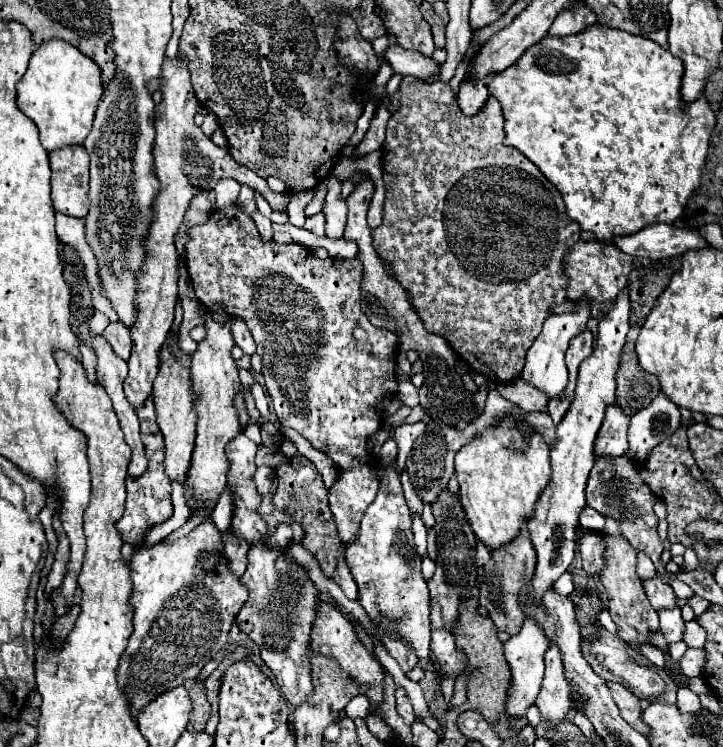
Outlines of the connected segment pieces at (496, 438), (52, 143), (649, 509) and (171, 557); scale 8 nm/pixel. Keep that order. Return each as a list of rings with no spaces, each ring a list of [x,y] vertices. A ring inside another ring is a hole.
[[[507,418],[499,426],[487,428],[475,442],[465,444],[455,456],[455,470],[461,504],[475,536],[489,550],[497,550],[513,542],[521,526],[533,518],[535,504],[551,480],[549,446],[539,434],[525,440],[513,420]]]
[[[61,40],[43,42],[33,52],[29,60],[29,68],[17,84],[17,104],[23,110],[23,114],[27,114],[37,124],[41,144],[47,152],[53,152],[65,146],[81,146],[85,142],[85,138],[91,132],[93,118],[101,102],[101,96],[103,96],[103,80],[101,80],[99,66],[91,58],[81,54],[75,46],[71,46],[69,42],[61,42]]]
[[[599,456],[595,460],[595,470],[591,470],[589,474],[585,492],[589,506],[613,518],[619,524],[623,536],[629,540],[629,544],[638,552],[645,552],[653,560],[657,572],[664,578],[668,577],[668,571],[660,558],[664,550],[660,538],[657,536],[655,539],[639,539],[639,534],[657,534],[657,516],[653,512],[653,504],[657,502],[657,498],[639,478],[635,464],[625,456]]]
[[[207,518],[181,540],[169,544],[153,544],[151,548],[141,548],[133,554],[129,562],[133,580],[133,592],[129,596],[129,606],[133,610],[133,634],[117,666],[117,684],[129,702],[133,718],[137,718],[137,714],[163,692],[181,686],[189,678],[197,678],[201,668],[225,646],[229,628],[249,594],[243,582],[231,574],[223,556],[221,532],[211,518]],[[205,550],[211,552],[211,558],[207,558],[207,562],[199,562],[199,554]]]

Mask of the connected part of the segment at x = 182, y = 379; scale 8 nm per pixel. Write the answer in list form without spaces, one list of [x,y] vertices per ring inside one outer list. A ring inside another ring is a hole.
[[[171,338],[161,348],[161,368],[153,384],[153,400],[157,412],[157,424],[165,436],[165,474],[171,482],[185,486],[191,468],[191,452],[195,446],[195,424],[193,400],[189,396],[189,356],[177,348],[177,338]]]

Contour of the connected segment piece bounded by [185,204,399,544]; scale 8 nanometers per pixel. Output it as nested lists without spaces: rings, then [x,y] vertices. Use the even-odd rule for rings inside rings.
[[[227,206],[227,208],[219,208],[215,210],[207,222],[203,224],[197,224],[195,228],[191,228],[191,232],[187,232],[187,248],[185,248],[185,262],[187,262],[187,268],[189,268],[189,276],[191,276],[191,284],[193,284],[193,290],[195,290],[195,296],[197,300],[209,308],[209,310],[217,310],[219,304],[227,310],[227,314],[231,316],[239,316],[247,322],[255,342],[257,342],[257,354],[261,354],[261,360],[263,360],[263,378],[265,378],[265,386],[267,386],[267,392],[273,400],[273,408],[275,408],[275,414],[279,418],[279,422],[283,426],[289,426],[293,430],[297,430],[305,440],[311,442],[311,446],[319,452],[323,452],[325,456],[329,456],[337,466],[339,466],[339,478],[333,482],[333,486],[329,488],[329,504],[331,504],[331,512],[335,516],[335,522],[337,522],[337,532],[339,532],[339,538],[343,538],[347,544],[353,542],[357,536],[359,536],[359,524],[361,524],[361,518],[367,510],[367,506],[375,500],[377,492],[379,492],[379,458],[375,454],[369,452],[369,438],[381,430],[383,426],[383,416],[379,414],[377,410],[377,404],[381,404],[385,398],[393,398],[397,396],[397,346],[399,346],[399,334],[389,330],[389,328],[375,328],[371,326],[371,322],[367,320],[367,316],[363,314],[361,310],[361,282],[363,282],[363,264],[357,260],[357,258],[351,258],[351,260],[339,260],[339,258],[327,258],[327,260],[319,260],[313,256],[313,252],[301,244],[279,244],[279,242],[263,242],[261,236],[259,236],[259,230],[253,222],[253,218],[243,212],[239,206]],[[355,326],[363,326],[369,334],[369,340],[365,346],[359,346],[355,340],[353,340],[353,328]]]

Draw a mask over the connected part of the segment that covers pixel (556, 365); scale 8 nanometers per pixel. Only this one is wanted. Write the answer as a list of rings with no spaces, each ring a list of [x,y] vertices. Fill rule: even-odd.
[[[589,300],[579,302],[579,312],[549,316],[549,320],[543,324],[541,334],[535,338],[533,346],[527,350],[527,360],[525,360],[525,368],[523,368],[521,378],[525,382],[529,382],[531,386],[535,386],[537,390],[545,392],[549,400],[561,396],[565,386],[567,386],[569,372],[567,372],[567,364],[565,364],[565,350],[569,346],[569,340],[577,332],[581,332],[583,326],[587,326],[587,318],[589,318]]]

